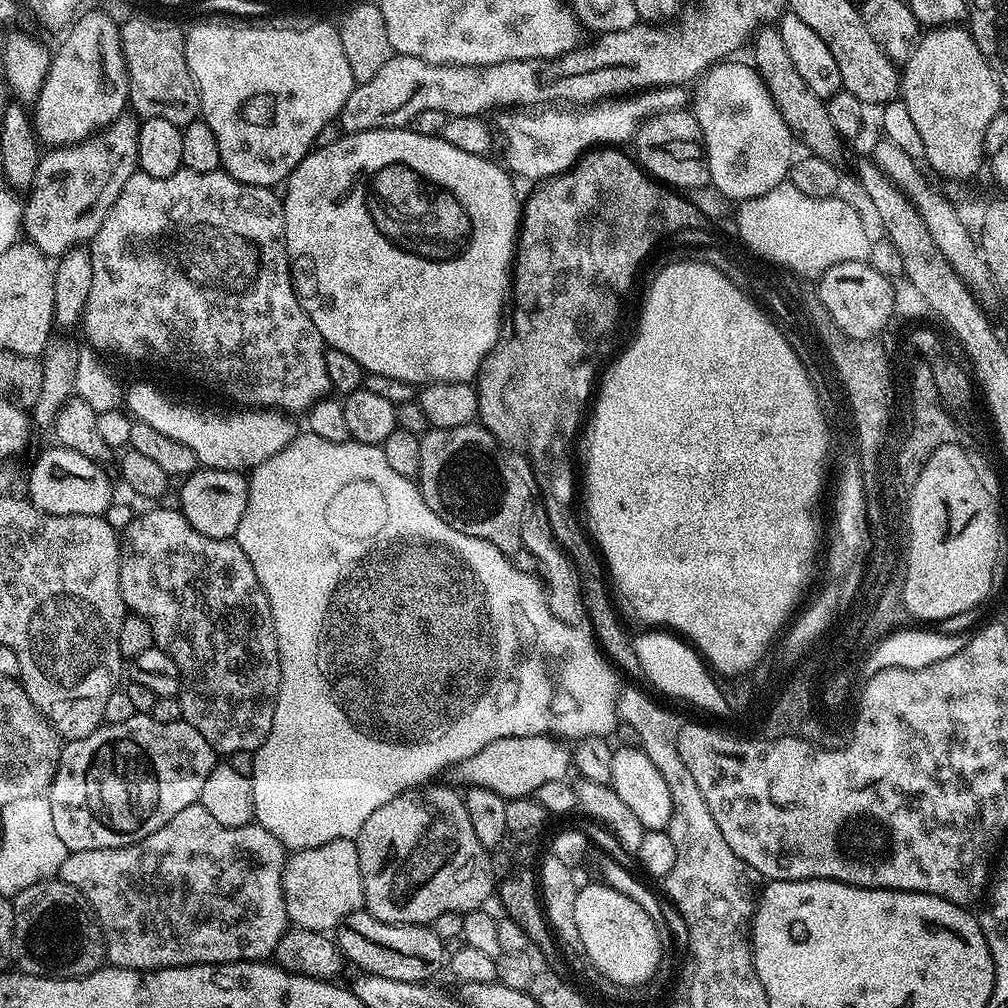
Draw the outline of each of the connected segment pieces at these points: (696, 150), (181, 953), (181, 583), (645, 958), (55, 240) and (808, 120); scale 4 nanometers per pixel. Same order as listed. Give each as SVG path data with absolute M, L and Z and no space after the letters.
M671 110L648 117L640 125L634 137L635 144L637 150L640 151L641 157L639 156L639 159L649 173L660 174L656 172L666 171L671 164L680 168L680 177L676 180L677 185L675 184L677 189L691 190L703 185L709 179L708 169L704 161L706 156L704 135L691 111Z
M199 802L186 806L179 814L174 814L162 830L154 830L137 844L122 846L121 848L107 848L106 850L78 850L69 852L62 862L58 873L63 883L74 886L85 900L88 901L95 917L104 929L106 945L106 960L114 968L134 968L137 970L155 970L158 968L185 968L187 964L238 964L241 962L264 962L275 953L278 942L289 931L290 921L288 911L284 905L284 891L280 885L280 874L284 871L286 849L266 829L253 822L246 826L231 828L217 822L210 810L203 808Z
M152 506L149 512L140 512L136 514L132 521L129 522L128 526L123 529L122 532L122 543L120 546L120 589L122 590L122 598L124 599L124 607L129 613L141 616L150 624L153 630L153 638L155 643L159 647L164 649L166 654L170 654L170 658L174 658L174 662L178 666L180 671L180 704L181 714L185 722L190 726L194 726L202 734L202 738L206 738L206 742L210 742L210 746L216 751L217 754L231 754L233 752L250 752L255 753L256 749L261 748L264 744L264 739L270 734L270 726L272 725L272 719L274 718L274 706L276 705L276 691L280 685L280 655L276 649L276 631L272 625L272 611L268 605L268 596L264 592L264 587L258 582L258 574L254 574L254 566L250 566L250 558L242 550L242 546L237 544L235 539L229 538L227 540L219 540L218 538L212 538L206 534L202 534L199 530L192 525L187 517L184 516L183 512L180 511L179 507L172 506L172 508L156 508L160 506Z
M602 882L588 884L584 888L582 886L574 898L574 926L578 928L578 938L585 957L590 964L595 965L594 968L598 974L606 972L612 978L620 980L620 983L630 983L646 981L646 976L654 972L652 968L656 964L658 951L662 948L655 924L646 914L645 908L630 900L628 896L605 886Z
M92 134L79 143L52 146L39 157L26 203L22 232L47 256L59 258L64 252L91 241L114 206L122 186L138 170L138 142L124 140L115 148L104 134Z
M762 30L758 32L754 38L755 44L754 67L764 79L764 85L770 90L793 137L799 143L801 140L812 151L809 153L815 159L824 160L827 164L843 165L846 141L838 134L838 130L834 130L834 122L830 122L827 103L814 95L806 86L806 82L802 82L802 74L798 74L794 62L790 62L790 54L786 54L779 31Z

